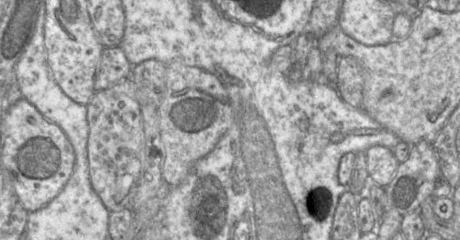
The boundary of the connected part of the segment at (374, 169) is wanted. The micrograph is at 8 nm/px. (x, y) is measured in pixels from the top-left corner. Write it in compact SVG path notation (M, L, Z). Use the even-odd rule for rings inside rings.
M374 145L365 151L365 156L369 181L386 187L392 181L399 165L393 150Z

